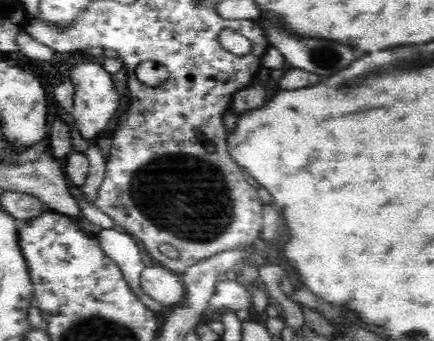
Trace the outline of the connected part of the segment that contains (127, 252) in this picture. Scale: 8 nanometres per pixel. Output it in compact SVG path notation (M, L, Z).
M102 229L97 235L94 235L101 241L101 249L117 263L121 271L125 271L125 281L129 287L136 292L136 296L141 303L146 304L147 308L153 310L156 315L163 319L165 311L171 311L165 304L151 299L140 287L140 277L145 267L141 258L141 249L137 245L137 240L131 234L118 229Z

